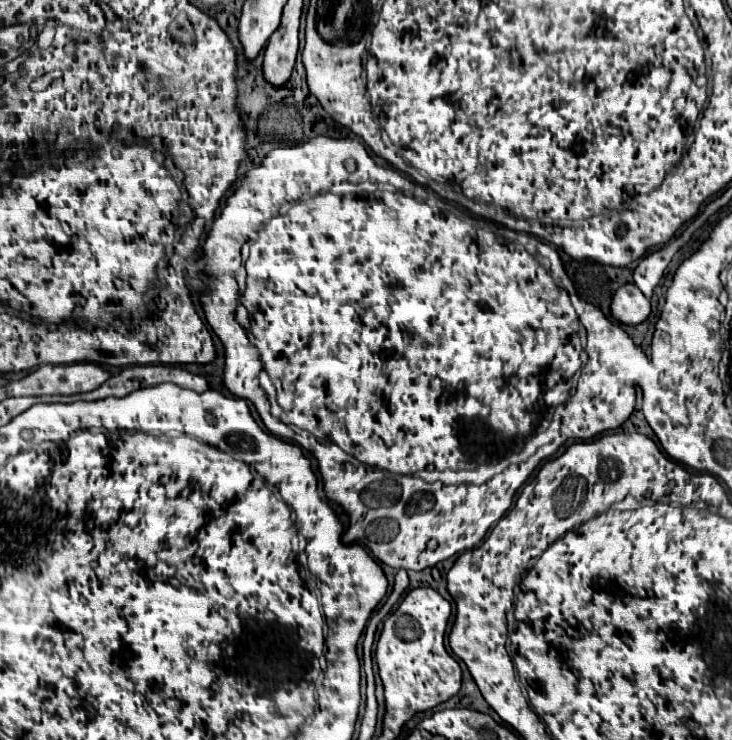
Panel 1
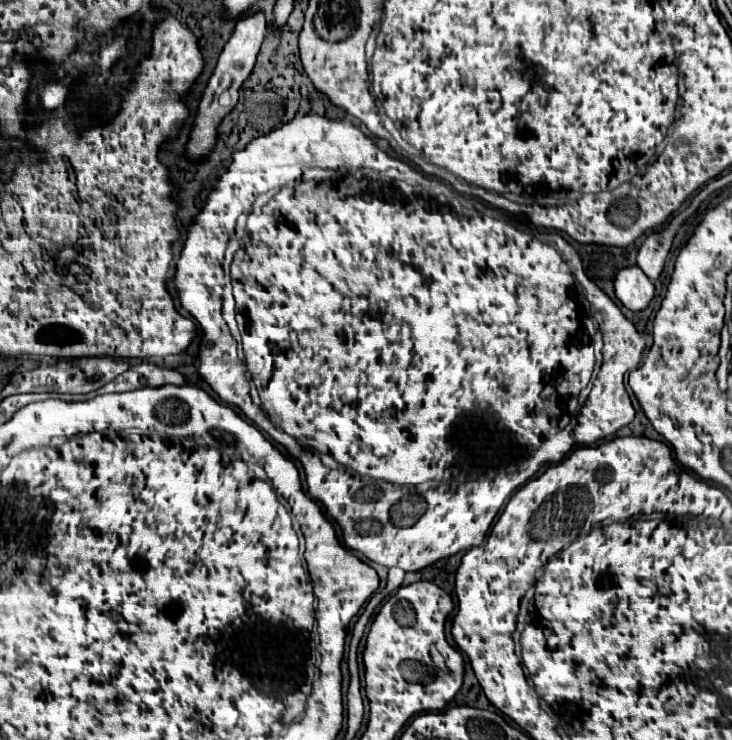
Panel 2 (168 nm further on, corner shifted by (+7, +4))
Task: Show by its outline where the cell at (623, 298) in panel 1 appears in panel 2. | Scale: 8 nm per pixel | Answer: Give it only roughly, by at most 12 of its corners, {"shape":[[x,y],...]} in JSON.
{"shape":[[638,266],[620,270],[614,288],[634,312],[654,298],[654,284]]}

